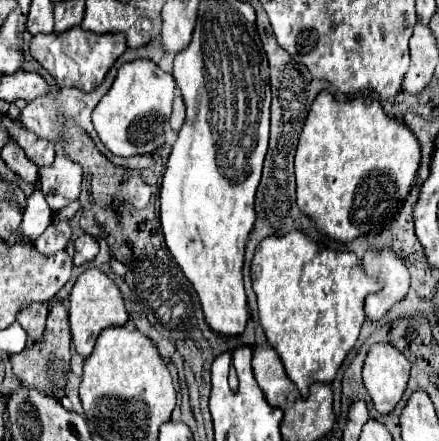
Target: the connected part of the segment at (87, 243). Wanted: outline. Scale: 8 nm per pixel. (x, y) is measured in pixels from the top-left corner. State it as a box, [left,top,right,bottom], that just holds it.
[73,234,99,266]

